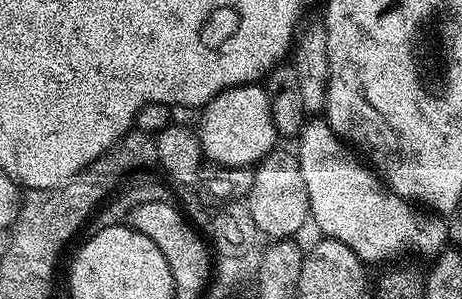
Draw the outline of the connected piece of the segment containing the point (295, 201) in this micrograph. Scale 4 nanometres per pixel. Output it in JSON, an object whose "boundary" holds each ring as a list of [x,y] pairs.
{"boundary":[[[275,150],[254,168],[252,190],[244,201],[247,210],[252,214],[259,233],[268,238],[294,238],[310,220],[310,203],[308,186],[304,186],[304,174],[300,162],[293,151]]]}

